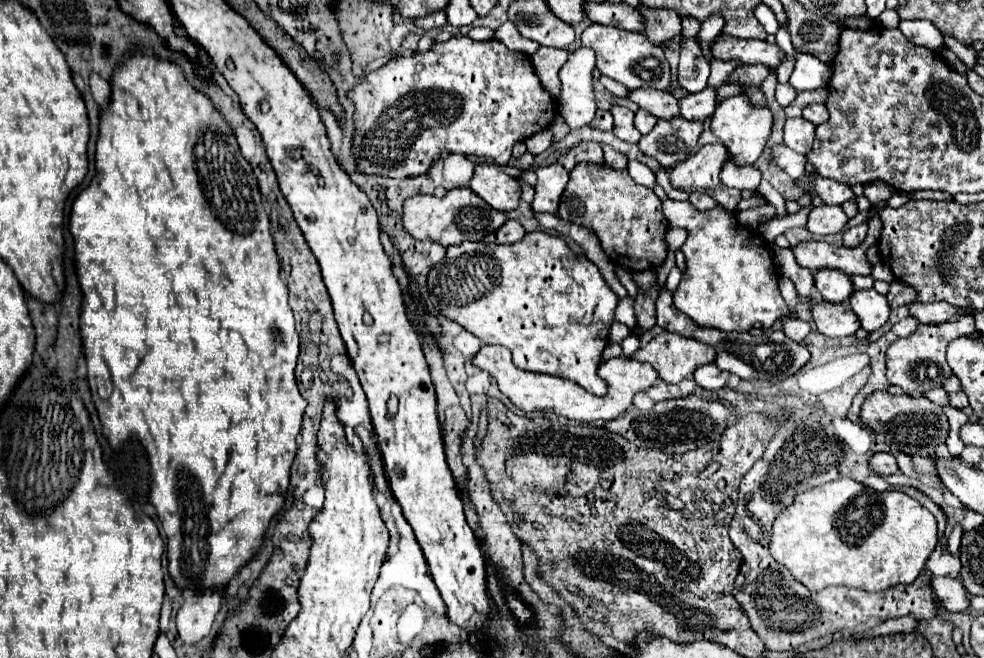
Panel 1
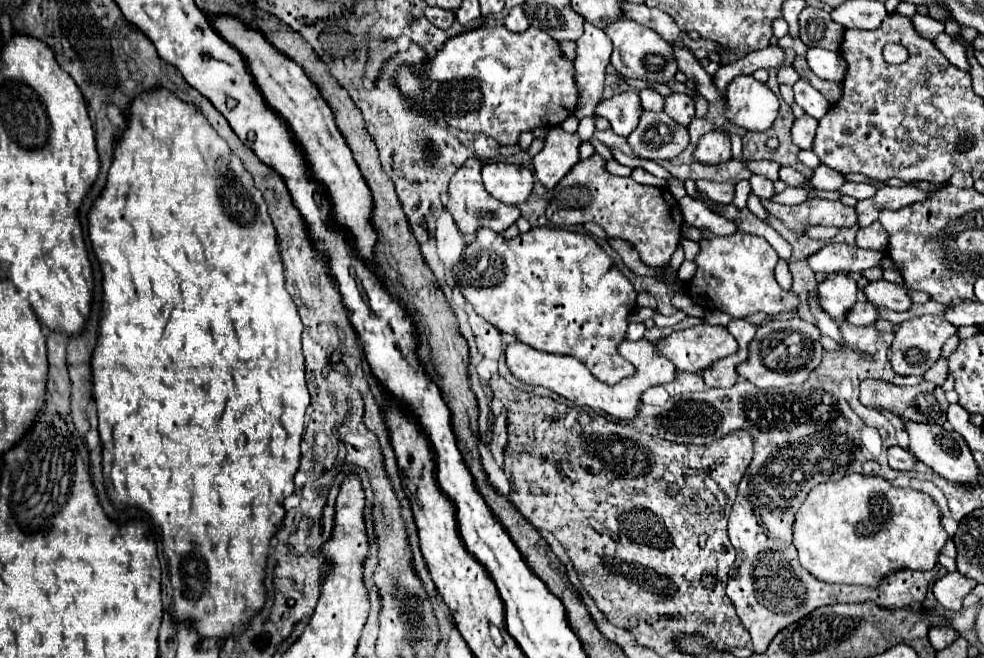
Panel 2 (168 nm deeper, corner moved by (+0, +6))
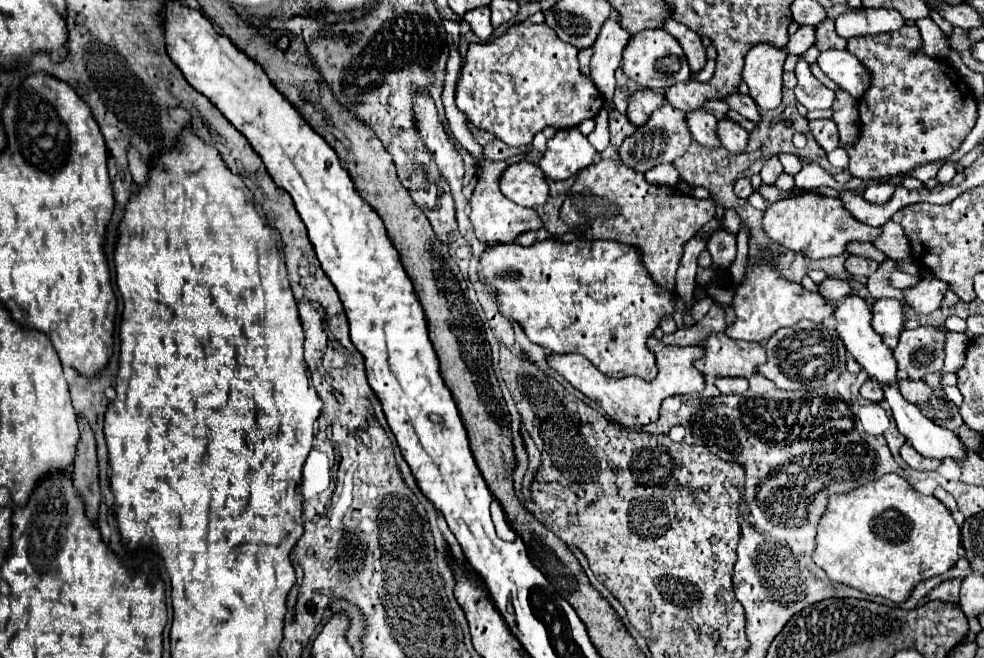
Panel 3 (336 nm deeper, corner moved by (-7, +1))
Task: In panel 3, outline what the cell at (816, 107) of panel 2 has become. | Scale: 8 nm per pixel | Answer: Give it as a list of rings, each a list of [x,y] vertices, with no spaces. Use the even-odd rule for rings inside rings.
[[[801,59],[797,63],[795,75],[797,75],[795,95],[797,95],[797,101],[805,109],[809,109],[809,111],[813,111],[813,109],[831,109],[831,105],[835,101],[835,91],[827,89],[819,79],[815,79],[807,61]]]

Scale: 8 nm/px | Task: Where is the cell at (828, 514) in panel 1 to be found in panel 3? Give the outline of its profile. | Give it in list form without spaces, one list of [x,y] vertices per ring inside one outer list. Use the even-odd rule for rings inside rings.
[[[889,473],[851,493],[833,495],[827,515],[823,515],[817,527],[817,549],[813,559],[837,583],[857,587],[869,595],[881,595],[893,603],[903,603],[917,583],[949,571],[959,559],[959,549],[961,531],[949,509],[933,495],[921,495],[903,477]]]

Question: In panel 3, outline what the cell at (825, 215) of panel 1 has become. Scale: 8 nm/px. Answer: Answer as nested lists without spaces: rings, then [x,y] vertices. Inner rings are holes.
[[[795,191],[793,197],[771,203],[763,217],[763,229],[781,247],[811,259],[841,255],[845,253],[849,243],[853,241],[873,243],[881,235],[881,227],[863,225],[847,209],[843,209],[843,203],[839,199],[823,197],[815,191]]]

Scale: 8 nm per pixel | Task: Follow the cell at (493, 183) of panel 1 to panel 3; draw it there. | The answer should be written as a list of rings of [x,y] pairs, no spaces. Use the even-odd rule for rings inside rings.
[[[513,163],[501,175],[501,193],[523,207],[541,207],[549,199],[549,185],[535,163]]]

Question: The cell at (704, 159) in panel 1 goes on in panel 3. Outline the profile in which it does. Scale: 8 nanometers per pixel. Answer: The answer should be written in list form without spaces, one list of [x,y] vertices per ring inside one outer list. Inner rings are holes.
[[[723,117],[719,123],[719,139],[723,143],[723,147],[731,153],[743,153],[745,147],[747,147],[747,141],[749,141],[749,133],[737,123],[733,121],[731,117]]]

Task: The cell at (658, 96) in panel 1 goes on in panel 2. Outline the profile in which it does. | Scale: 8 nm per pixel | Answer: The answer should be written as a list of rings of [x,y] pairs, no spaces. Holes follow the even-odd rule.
[[[668,94],[664,96],[664,112],[678,124],[688,126],[694,118],[694,102],[688,94]]]

